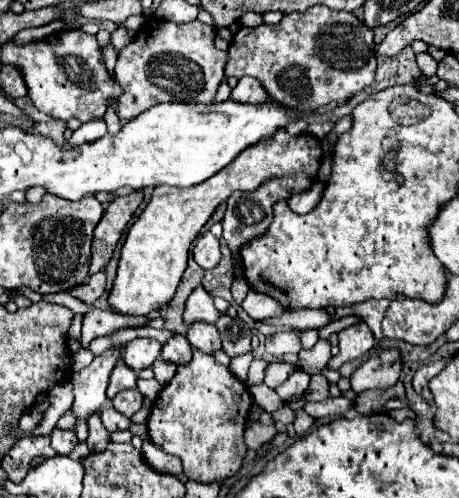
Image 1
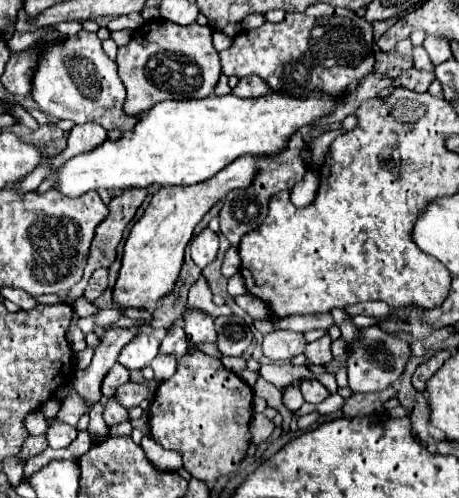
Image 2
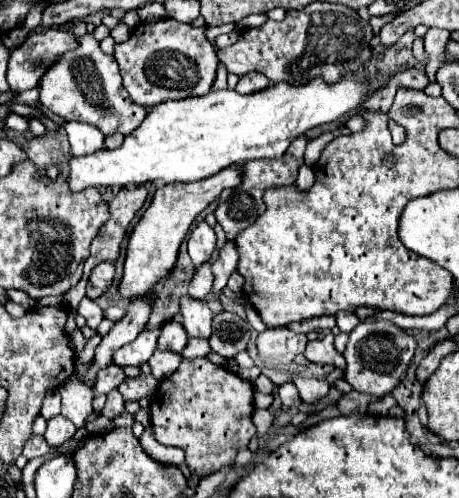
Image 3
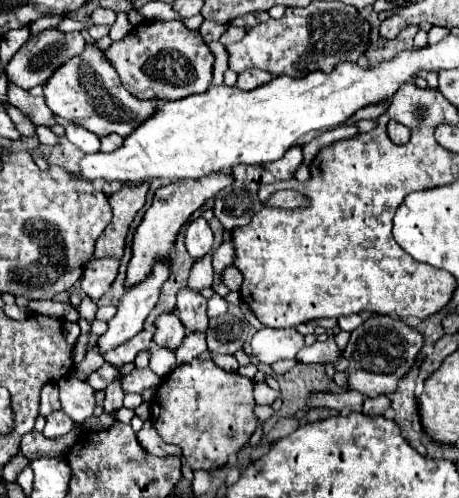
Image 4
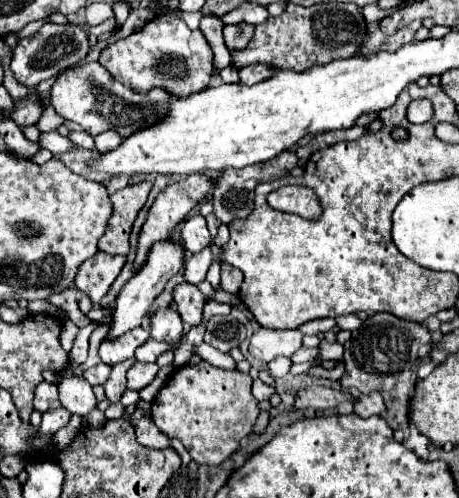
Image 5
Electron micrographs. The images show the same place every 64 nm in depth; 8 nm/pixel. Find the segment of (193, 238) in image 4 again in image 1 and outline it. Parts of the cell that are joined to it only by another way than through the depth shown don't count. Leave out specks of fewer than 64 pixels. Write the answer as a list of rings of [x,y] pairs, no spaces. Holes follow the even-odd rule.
[[[212,232],[202,234],[196,240],[196,246],[192,250],[192,256],[196,260],[198,266],[206,268],[214,268],[220,262],[220,246],[218,246],[218,238]]]

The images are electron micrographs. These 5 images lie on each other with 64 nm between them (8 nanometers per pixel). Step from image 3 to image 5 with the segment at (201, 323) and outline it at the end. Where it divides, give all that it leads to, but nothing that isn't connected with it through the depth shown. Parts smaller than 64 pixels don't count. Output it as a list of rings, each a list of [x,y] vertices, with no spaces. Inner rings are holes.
[[[182,282],[176,286],[174,304],[178,314],[188,326],[196,326],[202,322],[202,308],[204,308],[204,294],[198,290],[198,286],[190,282]]]

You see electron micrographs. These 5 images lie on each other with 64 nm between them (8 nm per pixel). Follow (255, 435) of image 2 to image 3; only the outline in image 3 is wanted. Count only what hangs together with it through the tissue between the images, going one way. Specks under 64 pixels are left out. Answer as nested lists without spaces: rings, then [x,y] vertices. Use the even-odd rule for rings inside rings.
[[[256,410],[254,412],[254,426],[258,428],[258,436],[264,436],[272,426],[274,414],[270,410]]]

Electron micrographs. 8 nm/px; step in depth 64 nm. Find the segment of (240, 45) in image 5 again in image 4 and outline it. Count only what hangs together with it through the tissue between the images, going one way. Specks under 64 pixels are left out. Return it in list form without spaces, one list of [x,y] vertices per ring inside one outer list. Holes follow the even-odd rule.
[[[228,26],[228,30],[222,36],[222,44],[230,46],[234,42],[240,42],[246,36],[246,28],[244,26]]]

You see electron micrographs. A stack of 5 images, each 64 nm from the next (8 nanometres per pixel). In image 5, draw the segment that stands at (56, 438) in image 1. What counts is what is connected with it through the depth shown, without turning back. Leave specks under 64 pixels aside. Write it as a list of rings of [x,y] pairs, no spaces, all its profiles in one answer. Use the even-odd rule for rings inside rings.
[[[62,406],[58,408],[50,408],[42,414],[42,424],[40,424],[40,430],[42,432],[48,432],[48,434],[56,434],[62,426],[66,426],[70,420],[70,412]]]

